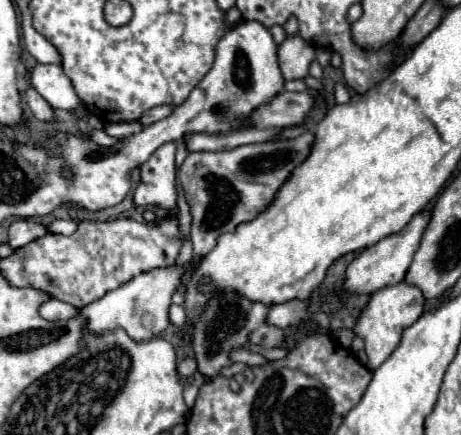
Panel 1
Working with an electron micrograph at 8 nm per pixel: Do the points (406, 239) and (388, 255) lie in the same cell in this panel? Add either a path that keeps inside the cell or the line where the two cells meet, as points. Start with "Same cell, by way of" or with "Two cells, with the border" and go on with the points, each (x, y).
Same cell, by way of (388, 248)

